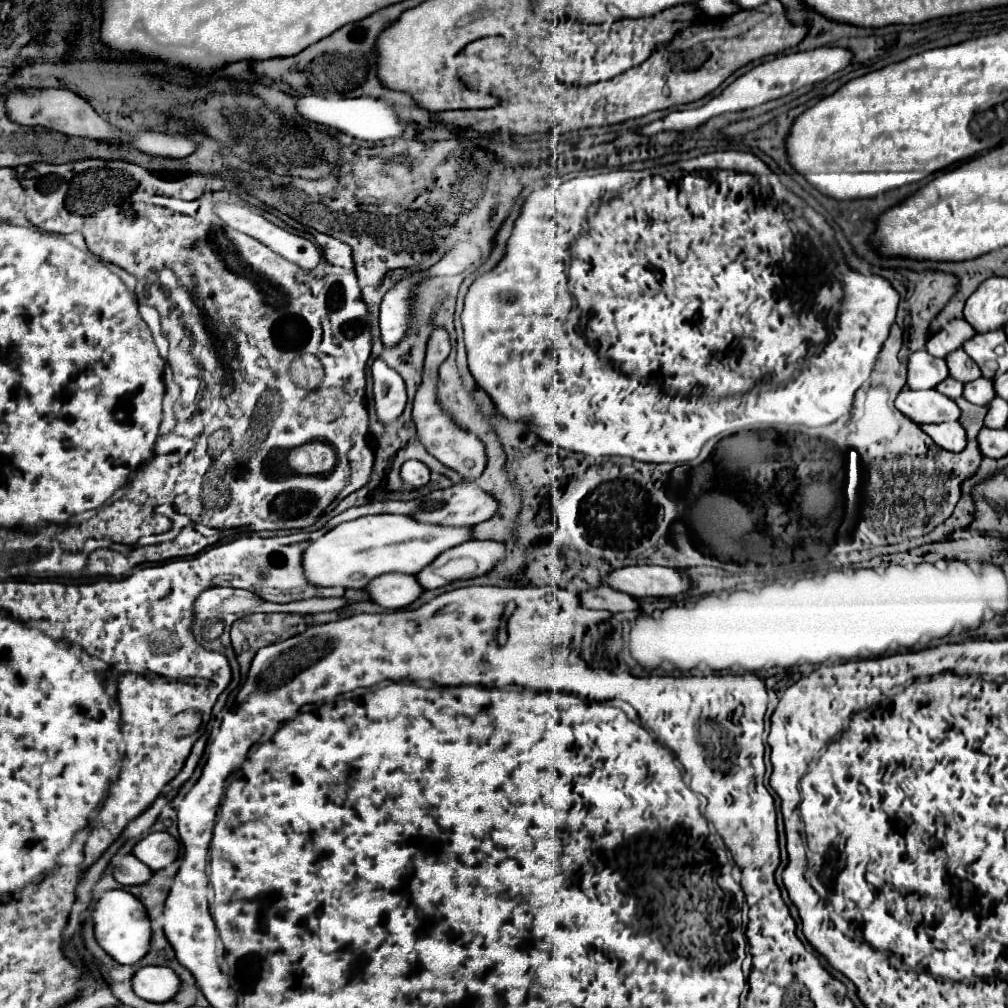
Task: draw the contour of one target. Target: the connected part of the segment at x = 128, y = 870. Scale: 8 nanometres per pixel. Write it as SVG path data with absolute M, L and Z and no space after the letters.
M124 855L124 857L116 857L112 861L112 873L114 879L124 885L124 887L132 887L132 885L144 885L152 879L152 869L148 865L144 865L140 859L136 859L134 855Z

